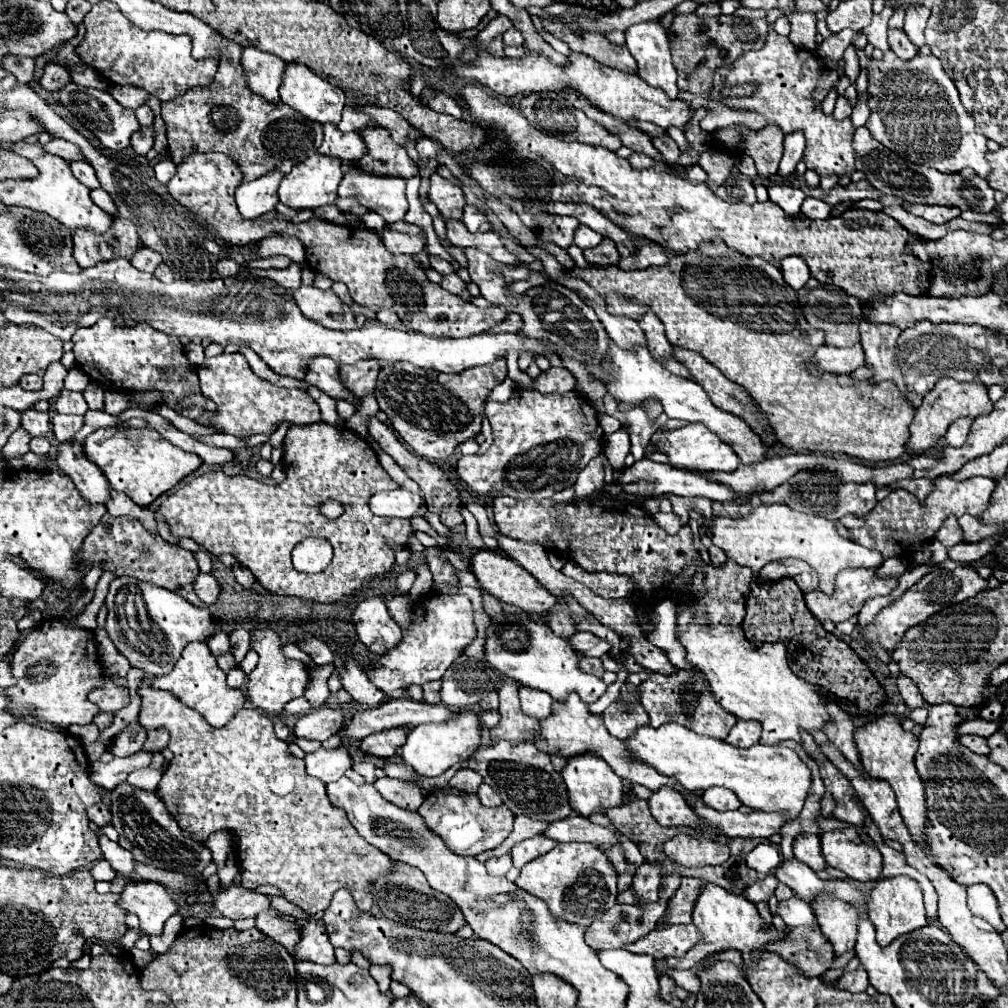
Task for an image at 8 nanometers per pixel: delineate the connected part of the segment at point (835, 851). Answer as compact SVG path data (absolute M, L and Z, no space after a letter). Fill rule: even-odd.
M852 827L822 833L820 841L822 855L830 867L846 873L850 879L856 881L872 881L880 877L880 851L862 843L862 839Z

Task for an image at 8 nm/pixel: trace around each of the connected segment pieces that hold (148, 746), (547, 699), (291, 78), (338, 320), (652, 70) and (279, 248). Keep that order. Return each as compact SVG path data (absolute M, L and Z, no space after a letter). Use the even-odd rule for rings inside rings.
M156 729L156 731L148 731L142 751L162 751L166 745L168 745L168 733Z
M520 687L520 703L522 703L522 711L538 721L552 715L552 697L548 693Z
M288 63L286 65L284 83L282 83L282 89L280 89L280 99L286 105L290 105L292 109L296 109L298 113L302 113L306 119L316 121L320 125L324 125L324 123L338 125L338 121L342 119L342 109L346 105L346 95L342 93L340 87L330 85L328 81L320 79L306 65L300 65L300 63Z
M300 285L290 291L298 309L312 321L330 329L356 329L354 313L330 289L322 291L314 285Z
M658 21L638 23L626 29L626 47L638 63L638 75L654 87L660 87L670 99L678 97L676 69L670 59L666 29Z
M274 235L274 237L266 237L256 245L256 251L260 257L272 257L272 255L286 255L290 257L294 263L302 263L304 261L304 245L300 239L296 237L282 237L282 235Z

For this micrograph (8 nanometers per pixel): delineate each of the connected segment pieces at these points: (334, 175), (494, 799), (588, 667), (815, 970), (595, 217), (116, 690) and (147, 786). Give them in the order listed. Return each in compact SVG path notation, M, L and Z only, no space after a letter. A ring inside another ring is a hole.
M312 155L304 163L294 165L294 169L284 175L278 187L278 197L284 205L294 207L294 209L314 209L322 205L330 205L336 201L336 189L342 179L342 161L338 157L322 157L322 155Z
M482 783L480 785L480 789L478 789L478 793L476 793L478 797L480 797L480 801L482 801L482 805L486 805L486 807L498 807L498 805L502 805L502 801L500 801L500 797L494 793L494 789L490 787L490 785L486 785L486 783Z
M582 657L582 659L580 659L580 669L582 669L584 673L596 675L596 677L602 677L602 675L604 675L602 661L600 661L600 659L594 659L594 657Z
M818 925L814 927L814 931L792 929L786 933L786 939L766 943L766 949L772 953L778 953L784 961L788 961L804 975L816 975L816 977L828 971L834 959L834 953L832 953L834 949L828 941L824 941Z
M550 203L544 207L548 213L556 213L556 215L574 215L582 225L602 233L602 237L612 239L614 243L622 243L626 245L632 253L636 251L636 247L632 245L632 237L618 225L614 225L608 217L604 217L602 213L598 213L594 207L590 205L576 205L576 203Z
M104 677L102 681L104 681L102 687L98 687L98 689L88 693L88 699L92 703L96 703L102 711L116 713L118 709L122 709L122 707L126 707L130 703L128 687L118 685L112 677Z
M144 767L144 769L136 769L128 775L128 783L132 787L138 787L138 789L144 789L144 791L154 791L158 787L158 781L162 777L162 771L158 769L150 769L150 767Z

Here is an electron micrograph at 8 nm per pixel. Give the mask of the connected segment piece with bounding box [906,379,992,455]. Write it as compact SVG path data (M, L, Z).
M940 379L934 389L924 397L922 405L916 409L914 419L910 423L910 441L906 445L910 455L922 455L924 451L936 447L944 433L948 431L950 423L960 417L978 417L990 413L992 403L988 399L988 391L982 383L956 383L950 379Z

